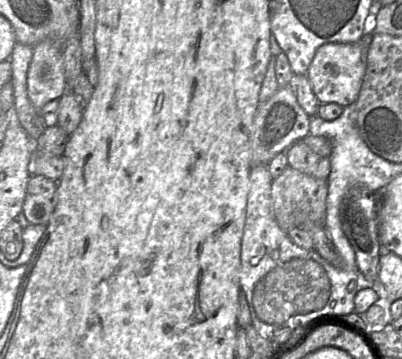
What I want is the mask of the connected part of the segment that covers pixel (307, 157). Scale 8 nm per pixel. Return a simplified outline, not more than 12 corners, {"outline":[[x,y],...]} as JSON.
{"outline":[[302,140],[286,152],[288,166],[326,179],[330,161]]}

